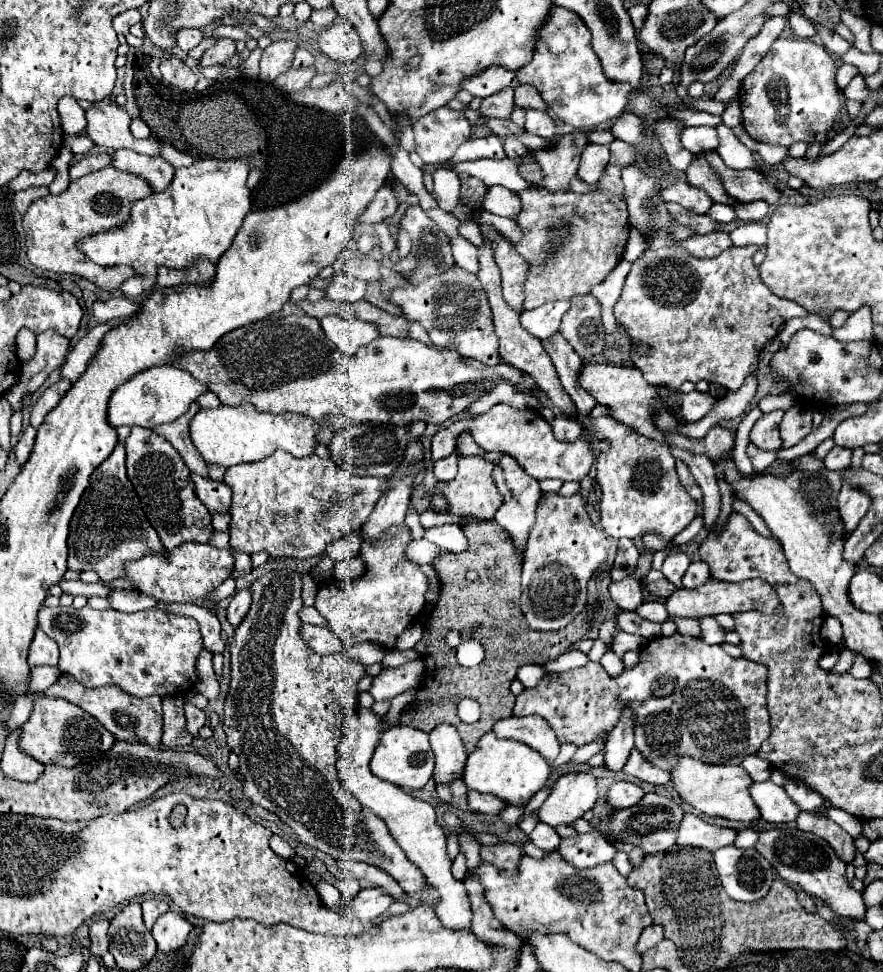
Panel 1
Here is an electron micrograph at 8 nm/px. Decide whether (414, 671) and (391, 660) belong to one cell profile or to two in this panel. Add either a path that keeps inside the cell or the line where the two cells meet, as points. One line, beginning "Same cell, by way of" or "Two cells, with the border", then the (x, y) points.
Two cells, with the border (385, 669), (399, 668), (400, 666), (403, 666), (404, 664), (407, 664), (408, 662), (411, 662), (412, 660), (415, 660), (419, 657)

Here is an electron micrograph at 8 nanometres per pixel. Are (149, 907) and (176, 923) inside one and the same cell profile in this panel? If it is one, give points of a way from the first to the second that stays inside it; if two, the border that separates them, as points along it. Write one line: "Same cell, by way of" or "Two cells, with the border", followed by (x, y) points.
Two cells, with the border (151, 929), (154, 927), (156, 920), (160, 916), (162, 916), (162, 914), (168, 912), (168, 910), (171, 907)

